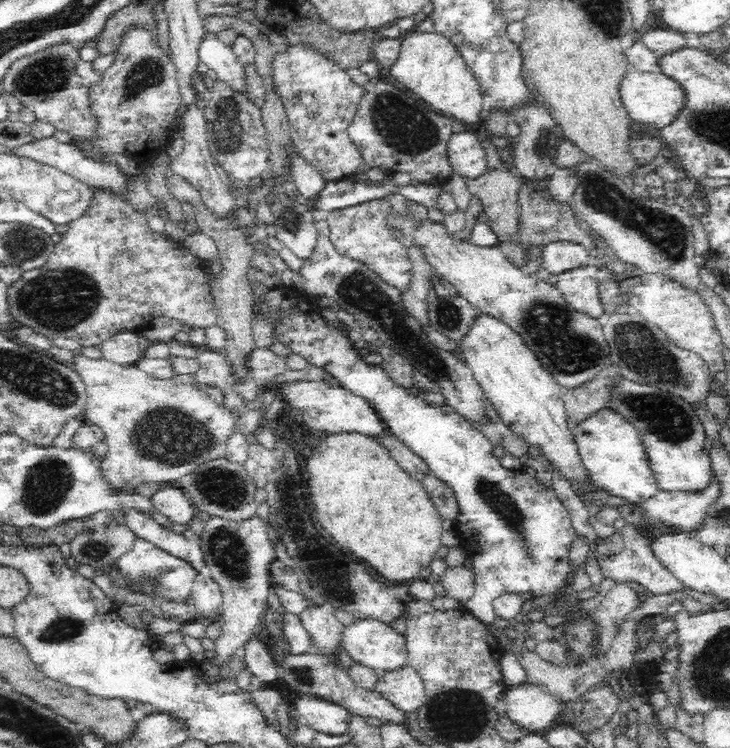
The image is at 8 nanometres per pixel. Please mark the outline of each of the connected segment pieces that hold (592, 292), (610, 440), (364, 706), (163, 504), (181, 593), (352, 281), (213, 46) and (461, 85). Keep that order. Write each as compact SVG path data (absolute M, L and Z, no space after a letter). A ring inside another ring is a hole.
M583 266L563 274L551 275L547 282L561 293L576 315L584 314L596 320L604 314L599 296L600 284L595 276L601 271L602 268L598 266Z
M607 405L587 420L578 423L572 433L586 477L596 487L637 505L658 492L659 488L649 465L643 436L624 415Z
M312 652L303 655L289 653L277 666L278 682L288 686L292 694L311 694L334 704L343 706L349 714L360 714L366 717L380 719L386 723L403 725L406 722L406 714L396 708L389 700L386 700L378 691L359 687L350 678L346 669L338 668L336 660L320 652Z
M162 484L162 488L153 494L151 499L155 510L176 524L189 525L192 516L197 513L184 492L168 484Z
M136 537L134 546L125 556L118 558L118 569L125 574L129 574L135 580L146 580L153 578L157 585L155 586L155 598L159 600L168 600L174 602L187 602L191 599L192 586L196 578L197 570L186 560L158 548L140 537Z
M319 216L316 218L315 227L319 238L308 258L303 260L302 274L306 280L301 288L308 295L326 295L337 302L342 310L354 315L356 325L376 330L380 344L396 350L396 353L424 376L437 382L445 397L445 404L467 421L482 425L490 421L485 409L486 396L469 366L458 360L454 354L439 350L429 341L420 322L410 317L402 305L403 292L381 280L380 276L364 263L340 254L328 235L328 223Z
M206 33L203 36L203 43L199 48L199 59L206 67L216 72L217 80L228 84L230 89L249 98L250 87L246 81L246 69L238 62L232 48L222 43L217 34Z
M403 32L398 60L389 68L390 81L420 98L432 110L465 124L480 122L482 91L474 73L452 41L436 32Z

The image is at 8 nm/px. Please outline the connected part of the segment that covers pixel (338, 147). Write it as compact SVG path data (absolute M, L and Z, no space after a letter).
M296 45L278 51L273 60L274 86L282 99L290 128L291 141L297 151L325 178L326 181L344 179L363 163L358 147L350 140L346 130L354 120L358 100L364 94L364 86L353 82L352 72L340 68L334 61L322 56L314 47Z

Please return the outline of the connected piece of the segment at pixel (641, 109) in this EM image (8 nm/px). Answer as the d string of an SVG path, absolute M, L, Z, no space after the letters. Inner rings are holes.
M627 72L620 86L620 94L629 118L653 125L654 131L672 124L687 101L684 87L663 72Z

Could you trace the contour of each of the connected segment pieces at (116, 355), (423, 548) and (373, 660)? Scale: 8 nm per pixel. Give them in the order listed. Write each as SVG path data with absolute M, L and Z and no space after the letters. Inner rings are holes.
M120 331L100 347L104 359L122 365L134 365L144 357L136 331Z
M359 432L318 434L305 467L317 520L340 548L356 554L373 572L394 584L408 583L437 558L443 517L421 481L412 478L376 437Z
M355 620L345 626L341 642L353 662L373 668L378 676L407 664L408 649L405 635L398 634L391 625L379 620Z

